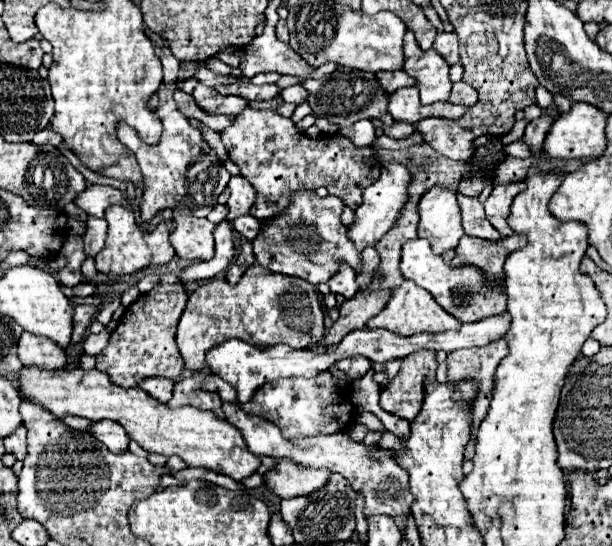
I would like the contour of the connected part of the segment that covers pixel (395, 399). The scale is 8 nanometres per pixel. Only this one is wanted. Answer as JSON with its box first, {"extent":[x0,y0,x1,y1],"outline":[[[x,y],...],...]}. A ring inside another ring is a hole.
{"extent":[380,350,438,420],"outline":[[[418,350],[412,352],[410,356],[402,358],[402,368],[396,374],[396,378],[388,384],[388,388],[384,392],[380,392],[380,406],[390,412],[396,414],[404,420],[414,420],[416,414],[422,408],[422,400],[424,400],[424,380],[434,380],[436,376],[436,368],[438,368],[438,360],[436,360],[436,352],[434,350]]]}

